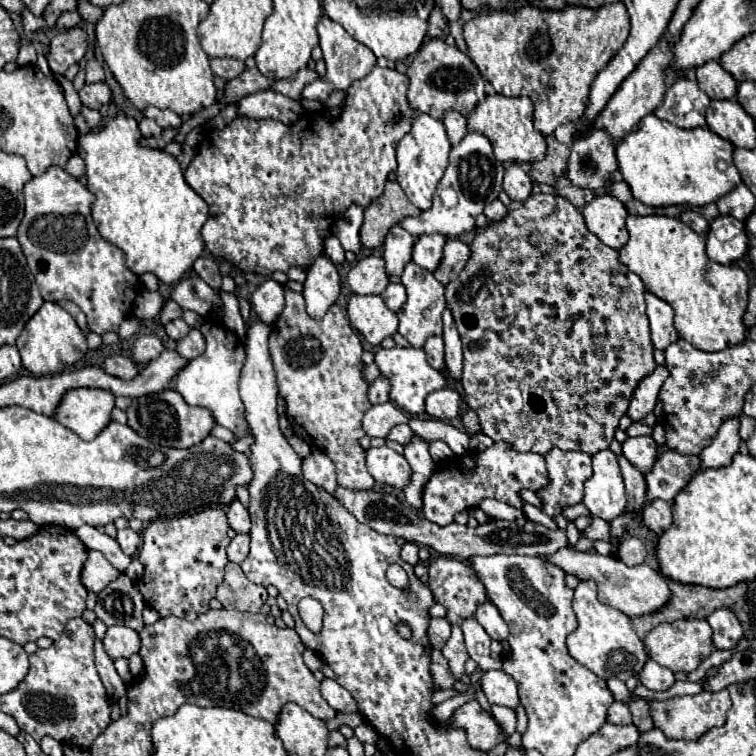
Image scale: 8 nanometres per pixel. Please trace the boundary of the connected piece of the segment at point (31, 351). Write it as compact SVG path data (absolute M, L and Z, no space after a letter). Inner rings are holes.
M43 303L41 309L29 319L15 345L21 353L23 367L33 375L61 373L67 365L75 365L87 353L83 331L77 327L75 319L57 303Z

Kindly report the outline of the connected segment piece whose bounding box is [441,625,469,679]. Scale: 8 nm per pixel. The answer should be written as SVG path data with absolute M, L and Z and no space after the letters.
M453 627L453 633L451 637L447 639L445 647L441 649L443 657L449 661L449 669L453 673L455 679L459 679L463 673L465 673L465 661L469 659L467 655L467 649L465 649L465 641L463 641L463 631L461 627Z

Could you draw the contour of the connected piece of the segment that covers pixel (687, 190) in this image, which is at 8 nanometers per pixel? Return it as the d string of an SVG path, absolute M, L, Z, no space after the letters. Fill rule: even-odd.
M647 115L641 121L639 131L629 133L617 145L617 161L623 179L629 183L635 199L649 207L667 205L691 205L703 207L717 203L727 191L733 191L741 183L741 175L733 165L731 141L719 137L707 127L681 129L655 115ZM717 161L725 161L727 169L721 171Z

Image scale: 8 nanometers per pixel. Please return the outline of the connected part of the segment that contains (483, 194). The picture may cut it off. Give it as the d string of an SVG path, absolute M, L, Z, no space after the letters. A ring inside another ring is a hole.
M469 131L465 135L465 139L451 149L449 165L433 195L433 205L427 211L423 211L419 217L405 217L399 225L415 237L419 237L423 233L427 233L427 235L441 233L445 237L459 237L465 231L473 231L475 217L483 211L483 207L487 203L491 203L499 197L503 175L505 175L505 167L501 161L495 159L489 139L485 135ZM463 185L465 185L465 191L463 191ZM454 193L455 196L452 196Z

